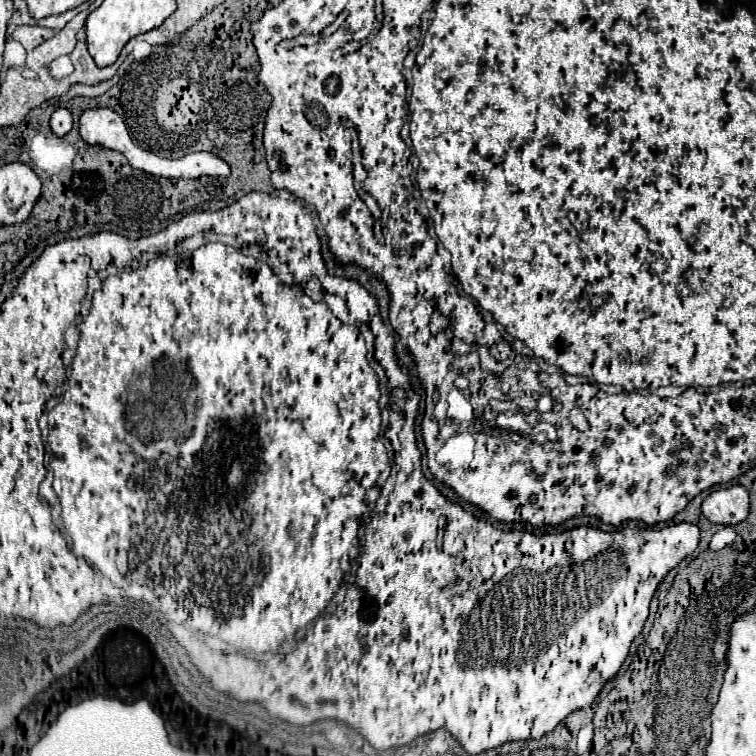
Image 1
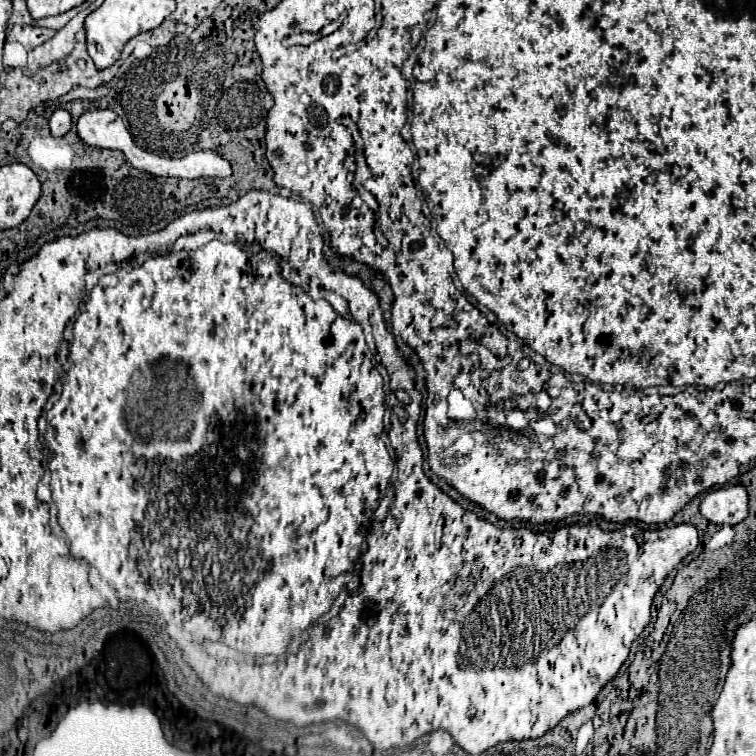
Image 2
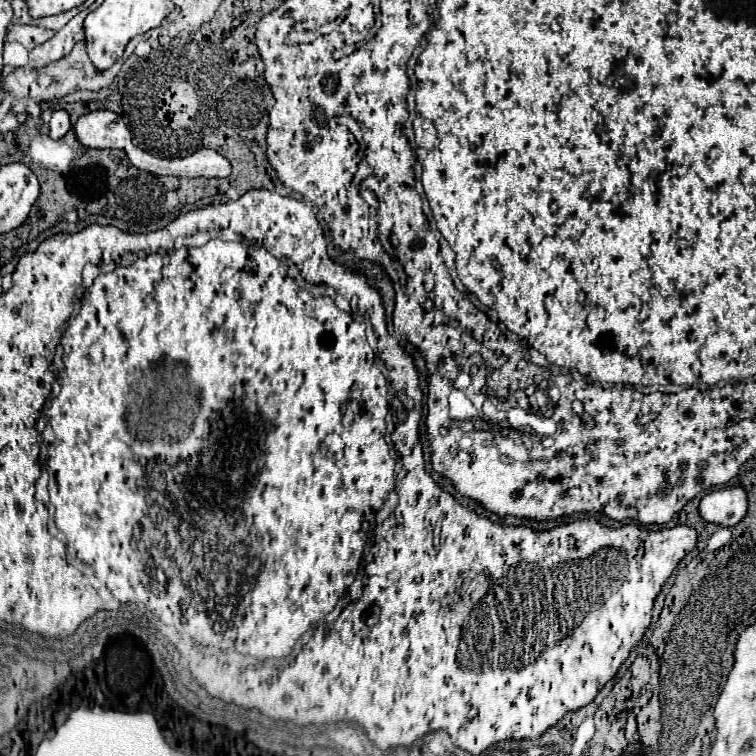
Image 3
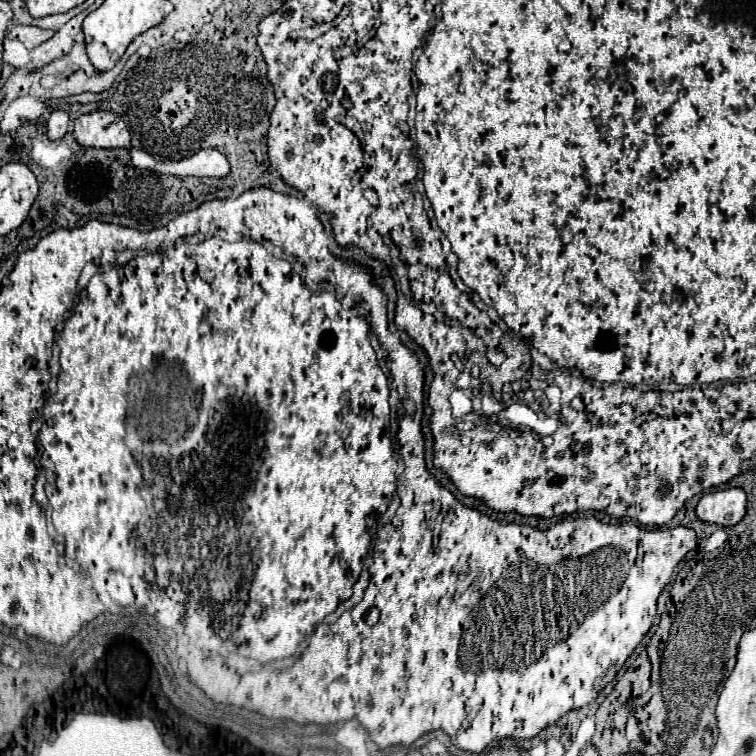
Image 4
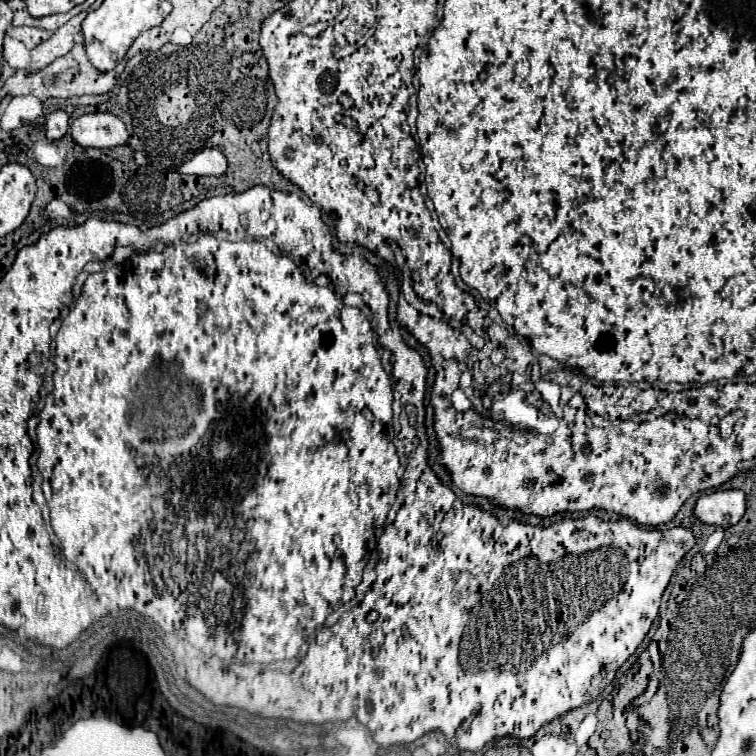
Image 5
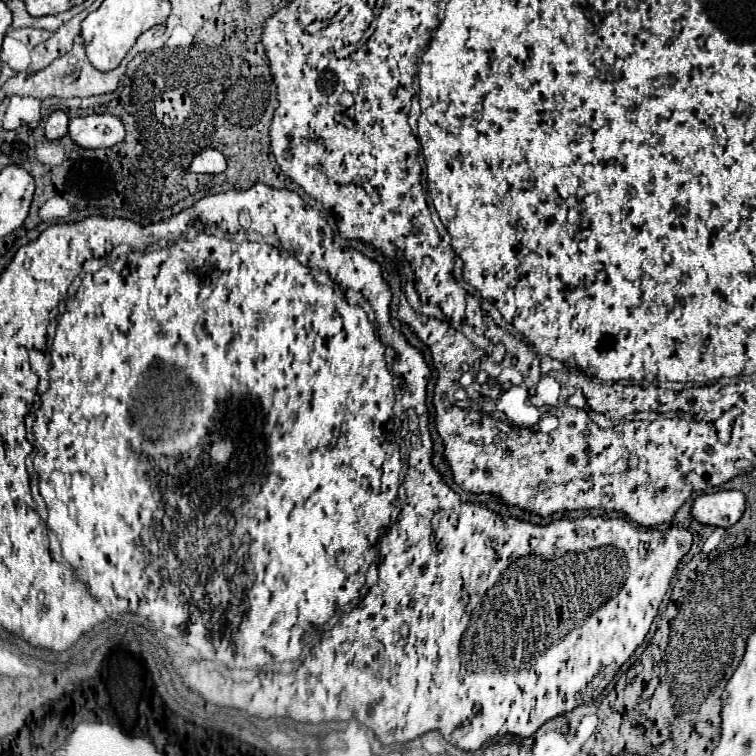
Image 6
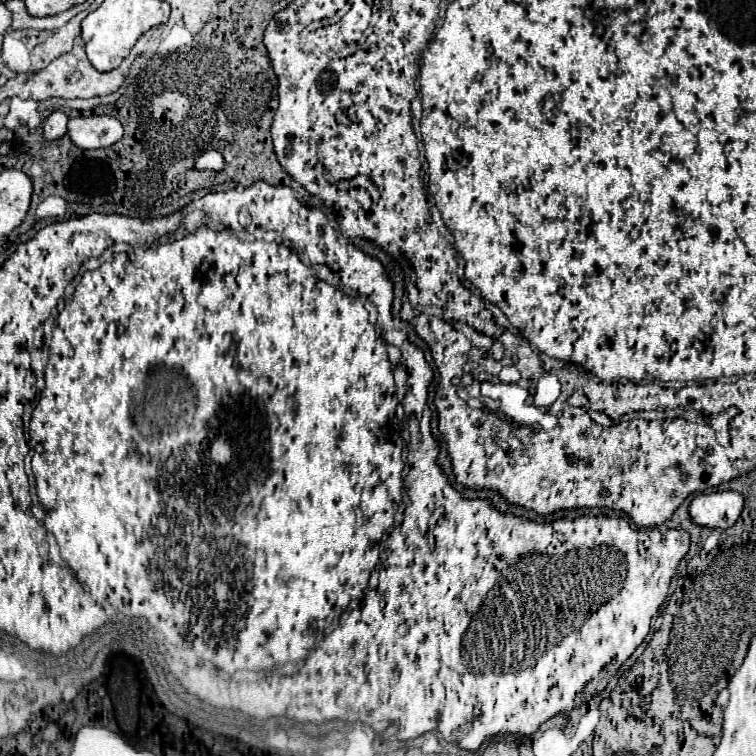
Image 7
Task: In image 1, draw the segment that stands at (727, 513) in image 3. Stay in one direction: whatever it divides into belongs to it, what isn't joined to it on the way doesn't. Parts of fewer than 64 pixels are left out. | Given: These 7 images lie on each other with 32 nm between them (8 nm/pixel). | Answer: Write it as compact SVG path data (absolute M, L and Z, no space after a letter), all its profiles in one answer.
M730 486L710 492L702 502L702 514L722 526L736 526L748 516L748 492L744 486Z

